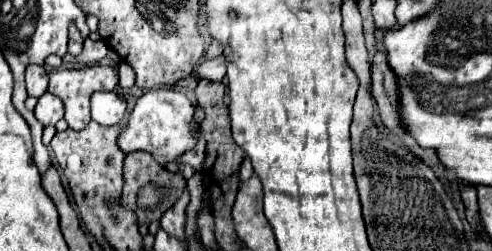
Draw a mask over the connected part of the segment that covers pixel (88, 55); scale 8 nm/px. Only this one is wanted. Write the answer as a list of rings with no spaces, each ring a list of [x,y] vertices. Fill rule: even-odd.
[[[85,40],[83,44],[83,52],[79,56],[63,56],[63,62],[75,62],[75,64],[95,64],[101,58],[105,58],[107,54],[107,46],[105,42],[93,42],[93,40]]]

